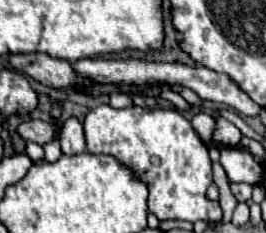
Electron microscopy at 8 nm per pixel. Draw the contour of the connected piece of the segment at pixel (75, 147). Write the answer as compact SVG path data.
M69 118L61 130L61 152L67 156L75 156L75 154L83 154L85 150L87 148L83 138L83 126L77 118Z

